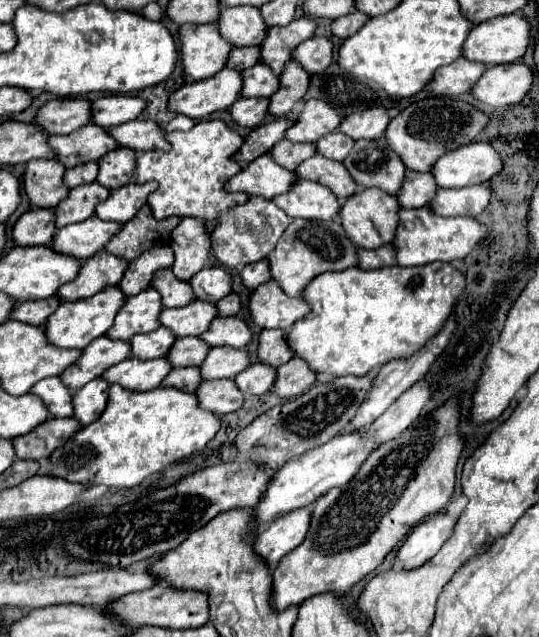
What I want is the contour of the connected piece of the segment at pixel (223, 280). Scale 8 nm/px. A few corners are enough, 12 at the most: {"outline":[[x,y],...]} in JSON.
{"outline":[[222,267],[202,269],[190,279],[198,299],[218,303],[232,293]]}

